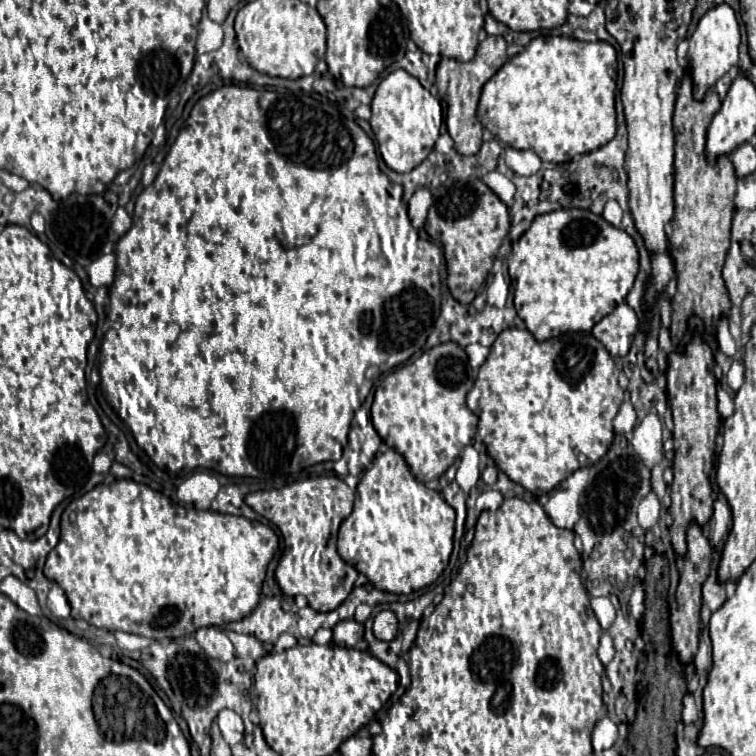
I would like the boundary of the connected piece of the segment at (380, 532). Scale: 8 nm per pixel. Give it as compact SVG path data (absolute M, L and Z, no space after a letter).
M387 449L377 455L371 467L359 479L355 491L353 513L341 523L339 529L339 555L357 567L377 589L389 593L411 593L425 585L431 585L449 563L453 551L453 529L455 529L455 511L445 503L439 491L425 487L409 469L405 459L395 451Z

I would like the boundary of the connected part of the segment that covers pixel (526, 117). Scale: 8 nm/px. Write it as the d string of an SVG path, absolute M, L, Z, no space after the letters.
M535 37L483 85L477 119L501 143L513 149L531 149L541 161L567 163L567 159L589 153L615 137L615 65L617 53L605 41L587 43L571 37Z

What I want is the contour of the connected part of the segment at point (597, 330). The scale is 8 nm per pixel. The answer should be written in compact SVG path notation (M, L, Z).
M627 303L617 305L611 315L603 317L593 327L595 339L599 339L613 357L625 357L629 353L637 331L639 331L639 317Z

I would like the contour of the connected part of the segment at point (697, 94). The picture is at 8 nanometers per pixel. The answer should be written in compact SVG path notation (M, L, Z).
M721 3L709 9L701 17L701 21L697 23L697 29L691 35L689 51L687 51L687 65L691 65L691 73L693 73L693 85L695 85L693 97L695 99L703 99L707 89L711 89L721 75L725 75L731 67L739 63L739 43L741 43L739 23L731 5Z

